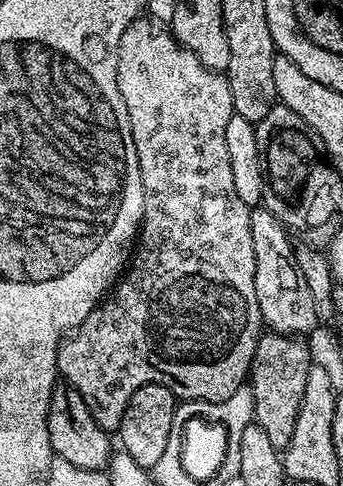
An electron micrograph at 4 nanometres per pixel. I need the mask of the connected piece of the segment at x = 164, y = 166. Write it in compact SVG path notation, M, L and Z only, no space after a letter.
M139 19L131 21L120 39L116 83L124 99L124 107L128 107L132 143L136 143L136 159L140 163L140 179L144 187L142 228L138 230L136 248L118 284L58 347L58 371L61 380L76 391L80 391L84 403L88 403L88 411L92 411L92 419L96 419L96 423L107 431L118 430L127 403L136 390L145 385L168 387L168 391L172 391L175 398L182 401L228 399L237 389L243 388L258 346L259 336L264 329L260 307L256 303L256 254L252 251L251 206L246 205L244 199L240 199L240 195L236 195L236 183L232 180L232 163L228 160L228 146L224 136L228 128L228 119L236 115L232 107L232 91L228 87L225 72L204 67L204 63L200 63L200 59L196 59L192 51L185 49L174 38L174 34L165 24L154 19Z

